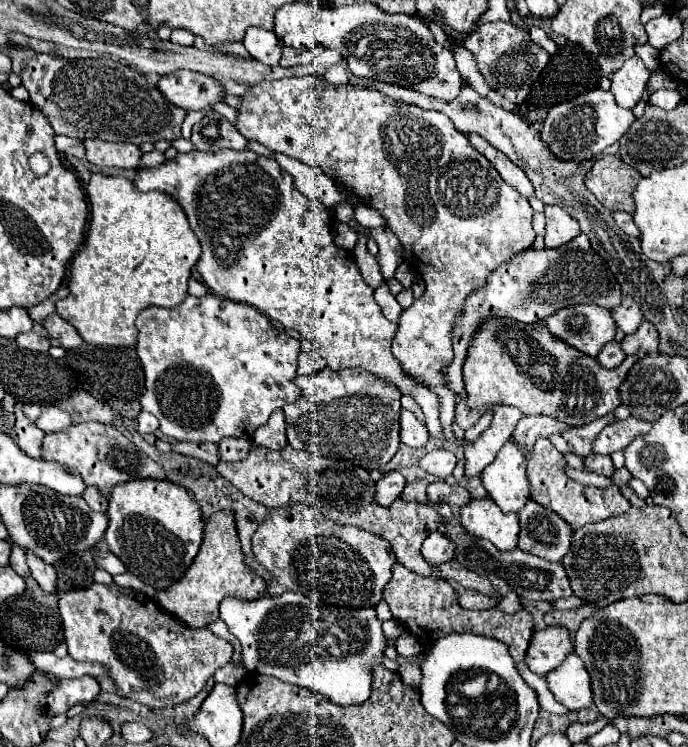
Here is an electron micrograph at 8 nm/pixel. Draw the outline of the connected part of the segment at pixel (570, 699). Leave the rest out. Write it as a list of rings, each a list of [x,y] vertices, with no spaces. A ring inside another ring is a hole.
[[[572,653],[560,667],[546,675],[548,689],[554,699],[568,709],[582,709],[592,705],[590,675],[576,653]]]

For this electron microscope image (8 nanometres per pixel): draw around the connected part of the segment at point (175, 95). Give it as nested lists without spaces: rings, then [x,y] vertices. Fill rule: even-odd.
[[[188,69],[164,75],[156,87],[170,103],[186,111],[208,111],[224,99],[224,89],[216,79]]]

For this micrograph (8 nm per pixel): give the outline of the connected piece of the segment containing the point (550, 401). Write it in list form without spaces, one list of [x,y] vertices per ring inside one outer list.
[[[492,317],[478,327],[478,333],[470,341],[464,361],[466,397],[456,403],[456,423],[462,429],[470,429],[494,405],[512,405],[526,415],[542,413],[566,421],[572,427],[582,427],[620,405],[620,383],[628,379],[628,371],[638,359],[638,355],[630,355],[622,361],[622,367],[610,371],[594,357],[576,351],[576,347],[568,347],[562,339],[548,333],[544,321],[510,327],[500,325]]]

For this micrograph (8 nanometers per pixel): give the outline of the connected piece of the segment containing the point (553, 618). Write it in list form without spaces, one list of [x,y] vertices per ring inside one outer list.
[[[586,603],[586,605],[578,607],[578,609],[548,611],[548,613],[544,615],[544,621],[546,621],[546,625],[562,625],[562,627],[566,627],[566,629],[570,631],[570,635],[574,635],[574,633],[578,631],[580,623],[582,623],[584,619],[588,619],[588,615],[592,615],[592,611],[594,611],[594,607]]]

